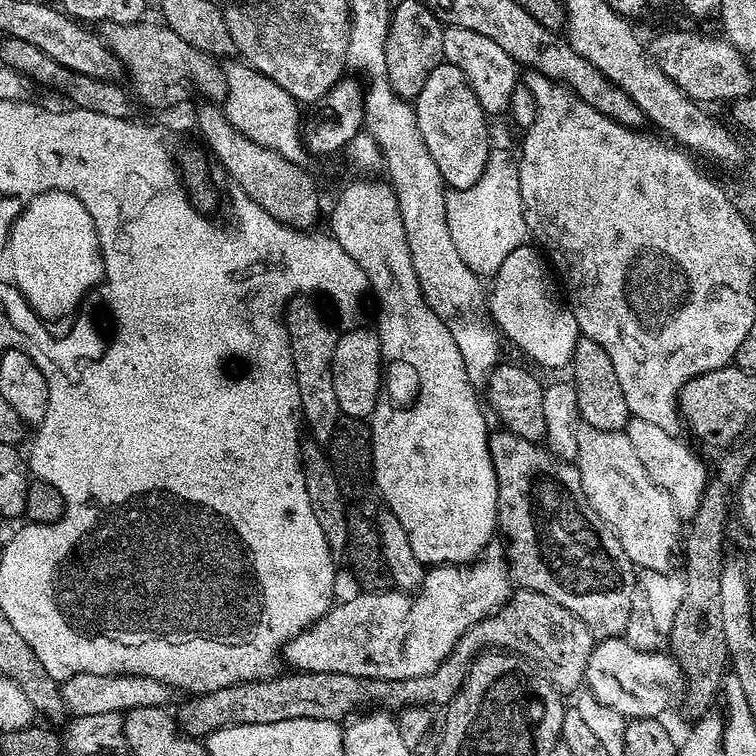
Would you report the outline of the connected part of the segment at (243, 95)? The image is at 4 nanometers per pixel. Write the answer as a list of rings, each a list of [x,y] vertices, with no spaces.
[[[247,63],[227,65],[224,68],[226,78],[226,98],[222,107],[226,118],[236,130],[242,130],[250,142],[258,142],[258,146],[266,146],[282,158],[290,158],[290,162],[304,164],[306,149],[302,135],[301,105],[285,90],[270,78],[266,78],[257,68]]]

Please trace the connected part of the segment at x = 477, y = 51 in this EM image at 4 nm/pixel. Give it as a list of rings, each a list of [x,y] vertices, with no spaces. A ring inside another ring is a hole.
[[[445,27],[442,50],[444,60],[458,66],[458,70],[466,74],[466,82],[470,82],[470,90],[474,90],[482,110],[489,117],[495,118],[499,112],[509,111],[512,95],[518,87],[516,80],[518,65],[510,58],[510,54],[506,54],[506,50],[502,50],[502,46],[498,46],[491,38],[485,38],[474,30]]]

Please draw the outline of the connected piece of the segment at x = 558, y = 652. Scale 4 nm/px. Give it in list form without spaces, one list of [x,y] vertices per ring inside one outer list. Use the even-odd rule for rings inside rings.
[[[520,588],[519,590],[513,591],[512,595],[508,597],[508,600],[504,605],[496,611],[491,612],[486,618],[482,618],[474,626],[470,626],[470,630],[466,630],[466,634],[462,634],[462,638],[456,644],[456,649],[452,651],[452,654],[446,657],[442,663],[429,674],[429,676],[419,676],[418,678],[406,678],[405,680],[366,680],[363,681],[359,676],[351,676],[350,674],[338,674],[337,672],[297,672],[293,671],[292,676],[283,676],[283,674],[277,674],[267,680],[247,680],[246,682],[238,682],[234,686],[222,686],[218,690],[213,692],[202,692],[199,694],[192,694],[187,697],[188,700],[180,709],[175,709],[174,715],[176,717],[176,723],[180,725],[181,732],[186,736],[194,736],[197,738],[207,738],[210,733],[214,730],[222,730],[226,726],[242,726],[243,724],[269,724],[270,722],[286,722],[287,720],[293,720],[294,718],[318,718],[319,720],[335,720],[337,722],[343,721],[345,718],[351,717],[364,703],[376,704],[377,709],[383,710],[389,714],[399,714],[404,711],[405,708],[418,708],[421,706],[447,706],[449,702],[458,694],[458,690],[464,685],[464,678],[466,675],[466,669],[469,664],[472,663],[474,657],[481,650],[487,649],[491,646],[496,650],[503,650],[505,652],[515,652],[517,656],[523,656],[525,660],[531,660],[553,684],[556,685],[557,692],[561,694],[569,694],[576,687],[581,687],[584,684],[584,674],[586,672],[586,666],[590,662],[590,654],[594,647],[594,637],[592,631],[586,626],[586,622],[582,622],[582,618],[578,618],[578,614],[570,614],[570,610],[566,610],[566,606],[558,606],[558,602],[554,602],[554,598],[546,598],[546,594],[538,594],[537,592],[531,592],[528,588]]]

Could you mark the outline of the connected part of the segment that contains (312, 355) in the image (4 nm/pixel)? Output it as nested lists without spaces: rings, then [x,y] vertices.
[[[304,294],[289,300],[286,309],[286,327],[296,385],[300,395],[300,414],[306,425],[307,435],[309,432],[312,435],[309,437],[315,443],[324,446],[331,441],[336,432],[336,425],[342,419],[338,398],[334,395],[334,378],[332,377],[332,359],[338,328],[324,317],[323,310],[312,300],[315,299]]]

